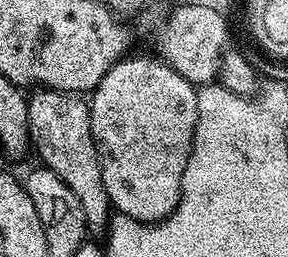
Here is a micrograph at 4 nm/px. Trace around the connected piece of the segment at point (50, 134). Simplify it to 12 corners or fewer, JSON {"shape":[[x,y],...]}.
{"shape":[[37,88],[29,140],[79,196],[90,235],[111,217],[89,104]]}

